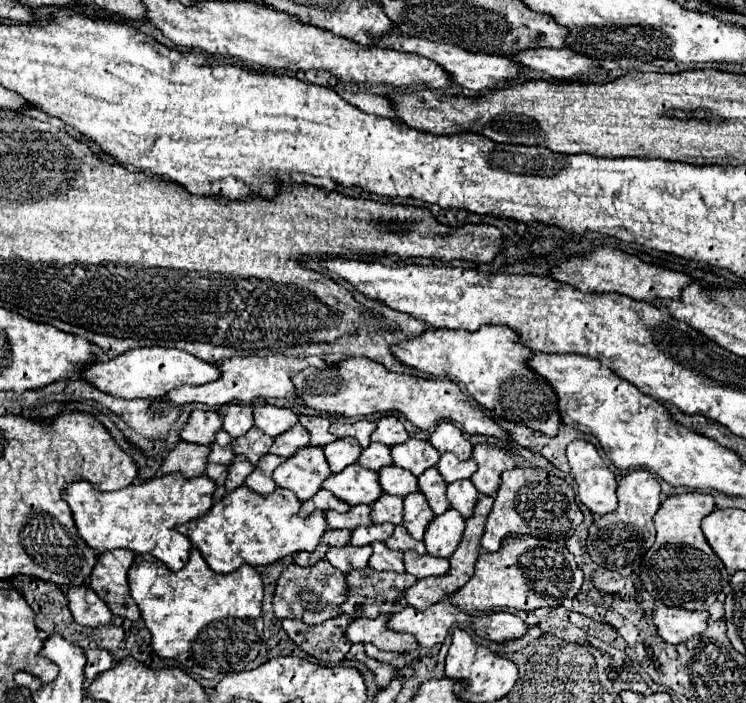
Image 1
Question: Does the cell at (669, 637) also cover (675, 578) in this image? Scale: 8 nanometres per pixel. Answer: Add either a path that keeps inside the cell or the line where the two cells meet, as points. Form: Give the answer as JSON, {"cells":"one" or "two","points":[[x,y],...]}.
{"cells":"two","points":[[655,603],[661,603],[665,604],[665,606],[675,608],[682,608],[683,610],[707,611]]}

